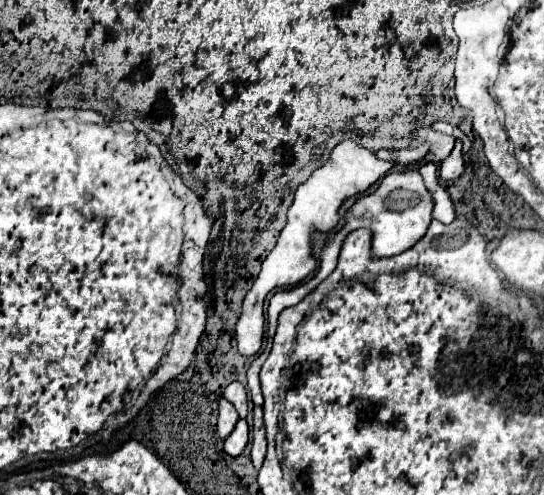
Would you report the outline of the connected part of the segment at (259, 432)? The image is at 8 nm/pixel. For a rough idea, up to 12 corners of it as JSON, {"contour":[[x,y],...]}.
{"contour":[[263,408],[253,410],[251,460],[259,470],[267,452]]}

